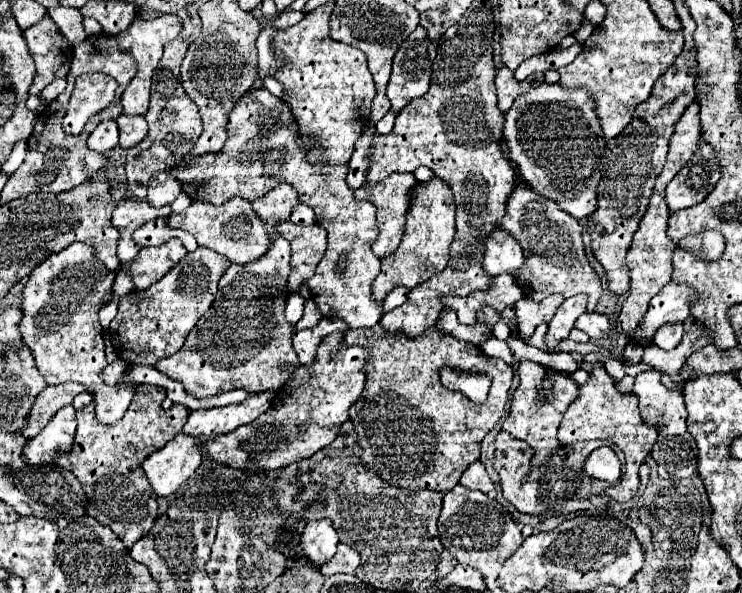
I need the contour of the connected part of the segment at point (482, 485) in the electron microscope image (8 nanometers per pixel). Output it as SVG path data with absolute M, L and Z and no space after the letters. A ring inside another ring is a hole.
M481 461L471 463L471 467L461 475L461 483L469 489L477 489L477 491L483 491L483 493L493 491L493 481L489 479L489 475L487 475Z

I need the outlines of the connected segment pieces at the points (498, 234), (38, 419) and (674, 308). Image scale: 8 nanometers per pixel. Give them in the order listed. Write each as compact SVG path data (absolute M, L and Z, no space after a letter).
M497 229L491 233L491 237L485 243L485 257L483 257L483 269L489 275L501 275L501 273L513 273L519 267L523 267L525 255L517 239L503 229Z
M67 381L67 383L55 385L55 387L53 385L45 387L39 393L39 397L35 399L31 417L27 419L27 427L21 431L23 437L27 437L27 439L35 437L35 433L39 433L61 407L71 405L75 395L79 395L83 391L89 391L89 389L81 383L75 383L75 381Z
M667 283L649 303L649 311L645 313L639 329L633 333L633 341L643 341L643 345L651 345L659 327L667 323L681 323L691 315L689 301L695 299L695 291L687 289L687 285Z

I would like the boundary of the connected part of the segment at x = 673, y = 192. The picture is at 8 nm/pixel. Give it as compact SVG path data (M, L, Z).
M703 143L699 147L699 151L693 155L693 161L689 161L679 173L677 177L667 185L665 189L665 201L667 201L667 207L671 213L675 211L681 211L681 209L687 209L687 207L693 207L697 203L701 203L715 187L715 183L719 181L721 173L719 173L719 163L715 161L715 153L711 149L711 145Z

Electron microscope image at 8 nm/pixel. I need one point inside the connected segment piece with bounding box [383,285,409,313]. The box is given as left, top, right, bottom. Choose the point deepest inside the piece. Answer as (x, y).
(397, 297)

